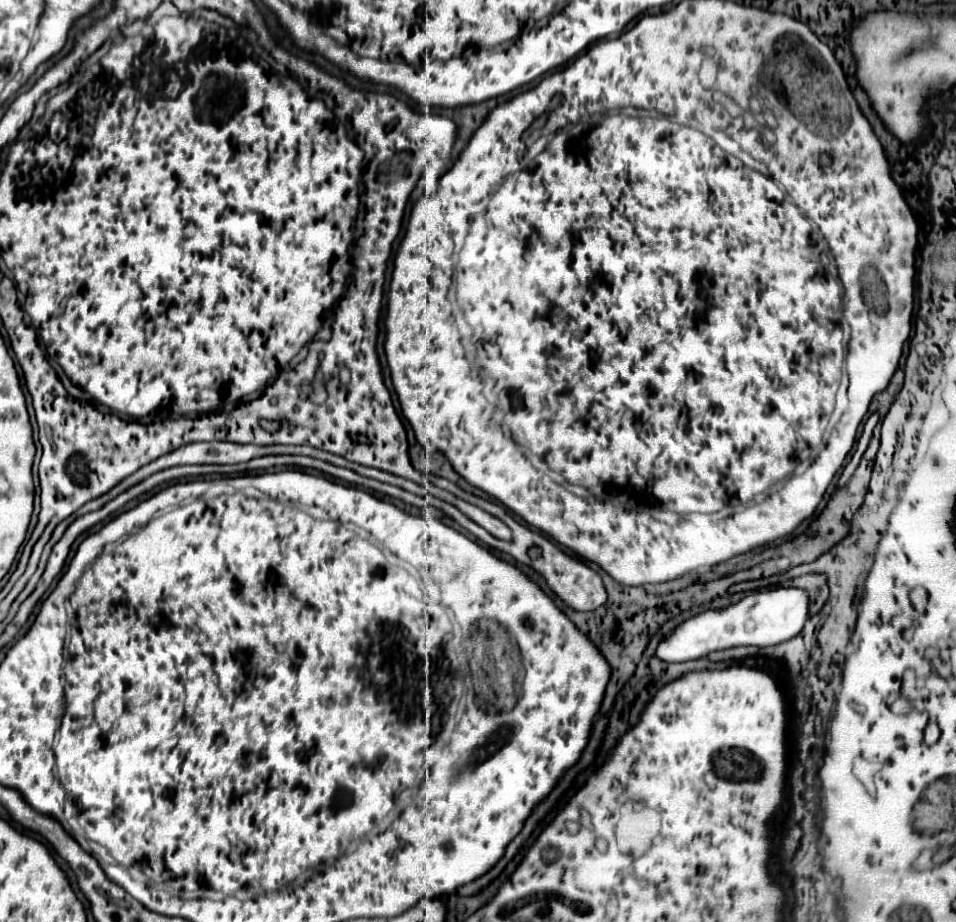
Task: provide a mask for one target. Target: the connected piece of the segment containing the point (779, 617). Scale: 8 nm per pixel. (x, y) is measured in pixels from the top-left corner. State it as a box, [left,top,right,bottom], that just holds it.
[658,589,808,661]

